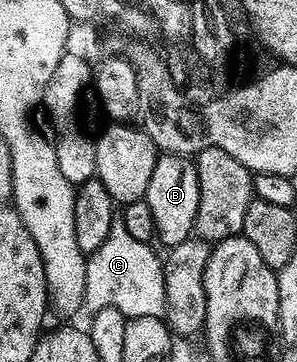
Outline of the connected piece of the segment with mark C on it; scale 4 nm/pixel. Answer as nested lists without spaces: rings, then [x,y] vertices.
[[[123,220],[112,223],[110,232],[96,244],[96,251],[86,258],[86,292],[80,305],[80,314],[91,320],[102,308],[118,308],[127,319],[138,316],[163,315],[165,280],[163,261],[149,243],[134,240],[126,232]]]

